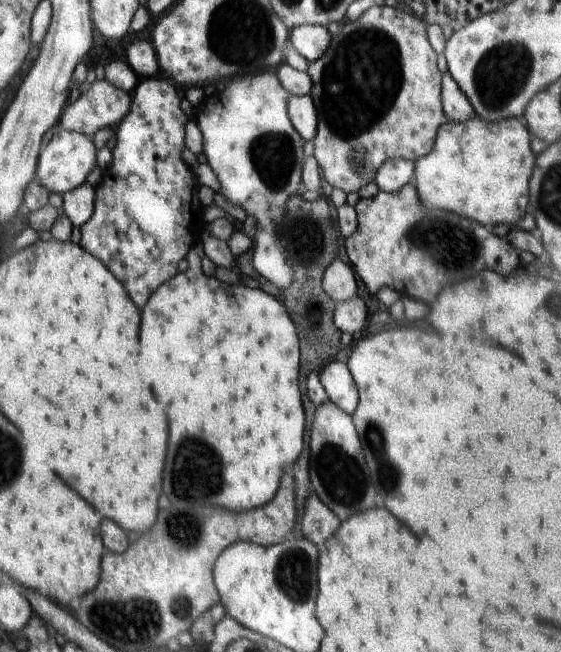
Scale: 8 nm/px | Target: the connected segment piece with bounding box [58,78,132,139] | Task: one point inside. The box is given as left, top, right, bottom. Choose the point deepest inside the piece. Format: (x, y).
(103, 105)

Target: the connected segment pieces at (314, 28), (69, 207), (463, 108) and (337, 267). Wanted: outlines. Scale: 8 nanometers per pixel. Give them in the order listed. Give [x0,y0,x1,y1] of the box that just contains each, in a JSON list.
[[289,25,331,63],[62,182,95,226],[441,71,477,123],[322,258,359,303]]

